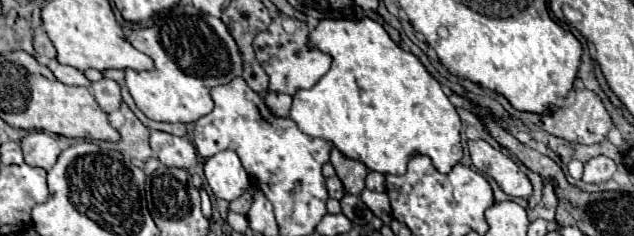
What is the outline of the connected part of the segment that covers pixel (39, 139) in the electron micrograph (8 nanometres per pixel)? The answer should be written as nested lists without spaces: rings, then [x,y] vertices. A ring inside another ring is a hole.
[[[31,132],[21,140],[23,156],[29,166],[39,166],[45,170],[51,170],[57,162],[61,148],[57,140],[47,132]]]

